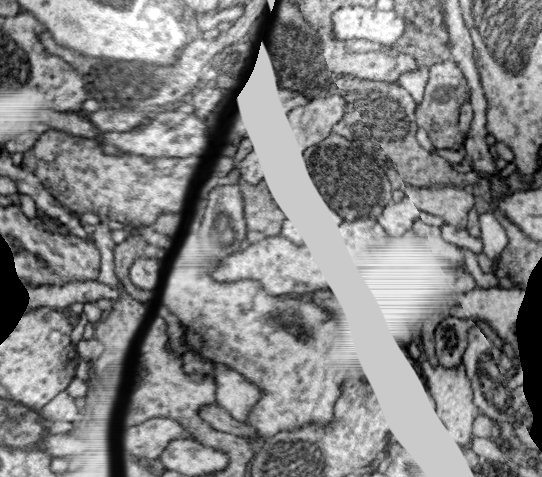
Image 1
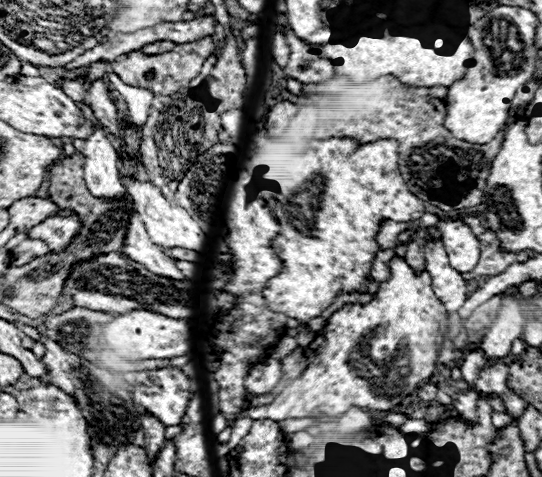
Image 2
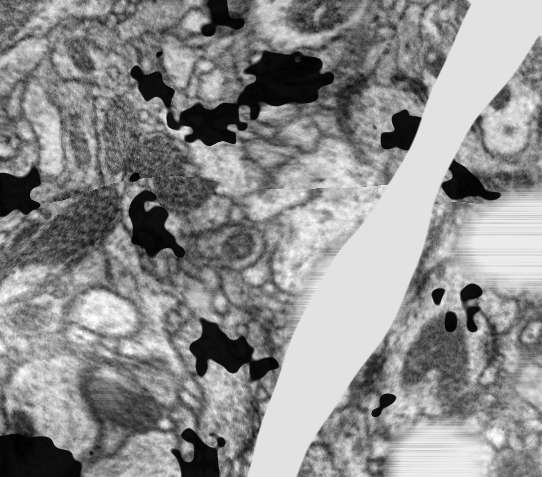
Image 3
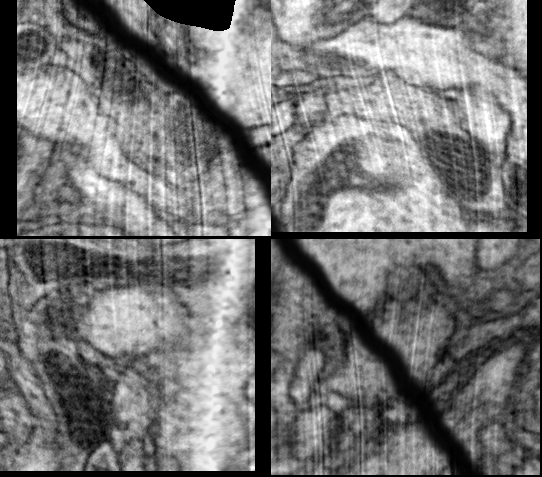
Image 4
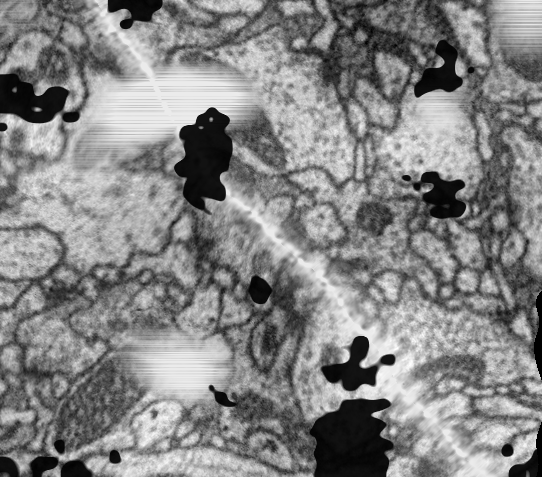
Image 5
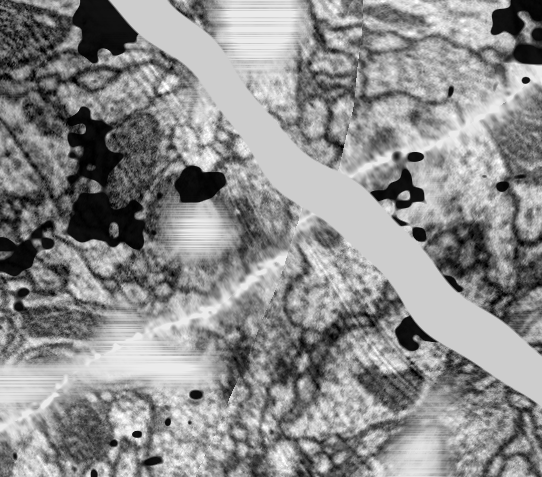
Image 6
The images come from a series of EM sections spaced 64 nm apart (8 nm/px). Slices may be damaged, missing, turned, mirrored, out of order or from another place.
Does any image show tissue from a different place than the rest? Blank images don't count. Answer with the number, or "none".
none

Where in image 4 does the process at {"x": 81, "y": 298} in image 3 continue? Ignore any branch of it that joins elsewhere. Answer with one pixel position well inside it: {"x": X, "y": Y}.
{"x": 133, "y": 320}

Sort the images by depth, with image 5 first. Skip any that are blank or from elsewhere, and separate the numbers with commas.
5, 4, 6, 2, 1, 3

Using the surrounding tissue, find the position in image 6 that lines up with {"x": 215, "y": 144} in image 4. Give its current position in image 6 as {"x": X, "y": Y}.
{"x": 145, "y": 178}

